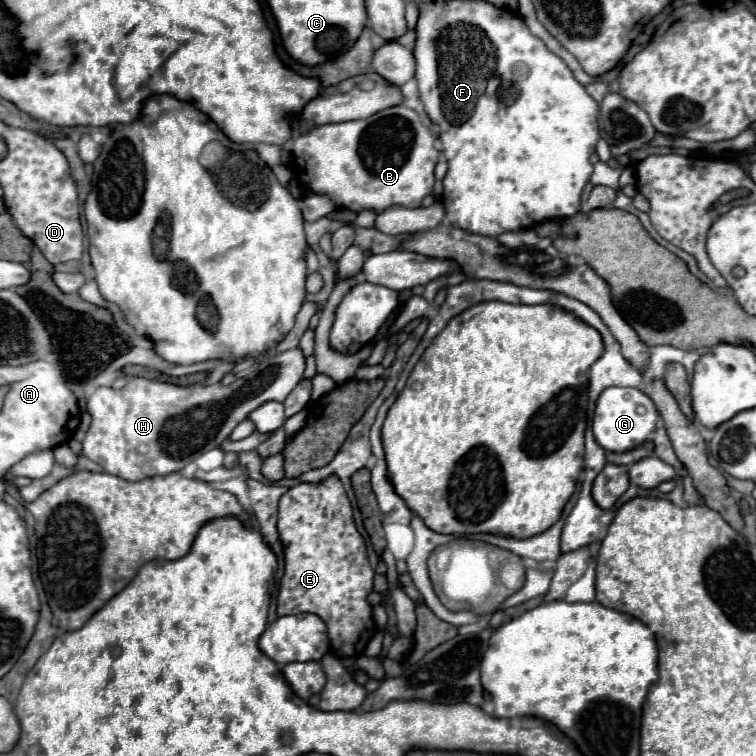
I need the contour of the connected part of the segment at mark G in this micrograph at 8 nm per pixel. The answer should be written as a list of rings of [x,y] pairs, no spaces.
[[[611,386],[603,390],[597,398],[595,414],[593,414],[593,436],[609,452],[627,452],[639,444],[643,444],[649,432],[655,430],[657,408],[647,394],[637,388],[619,388]]]

